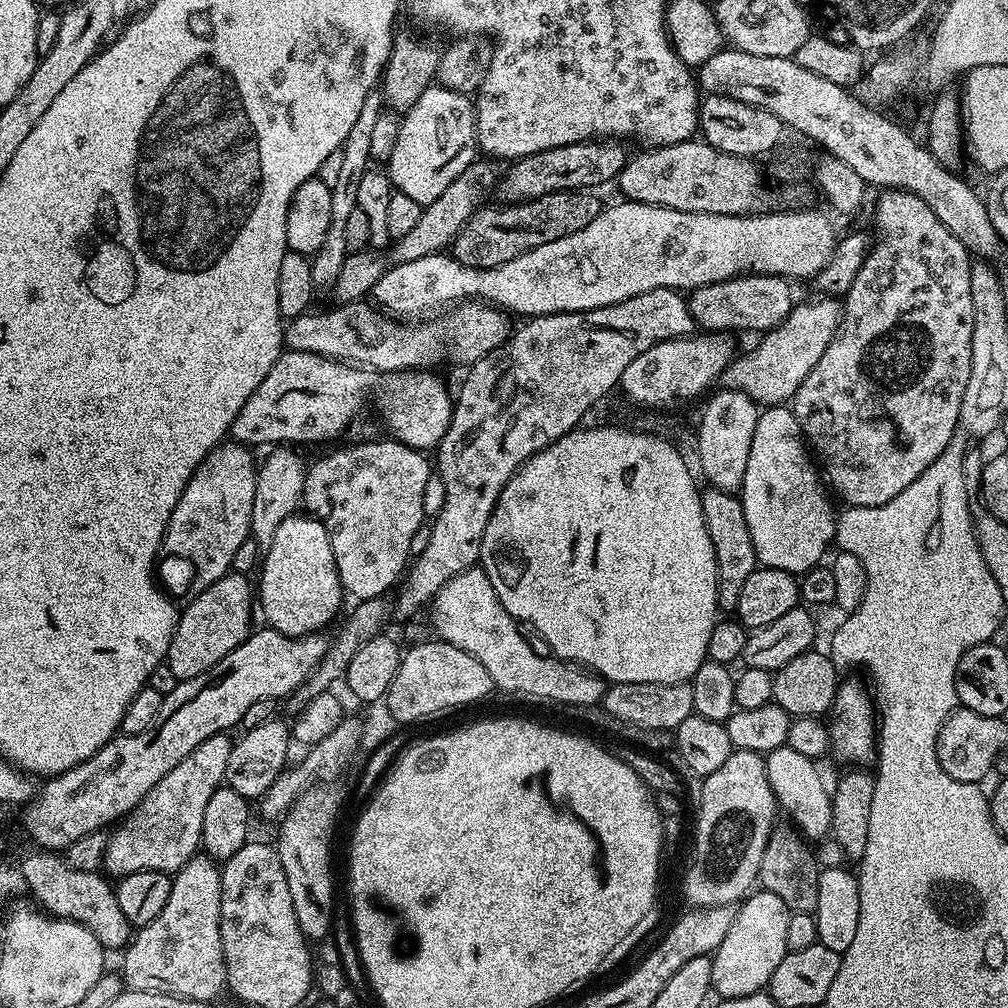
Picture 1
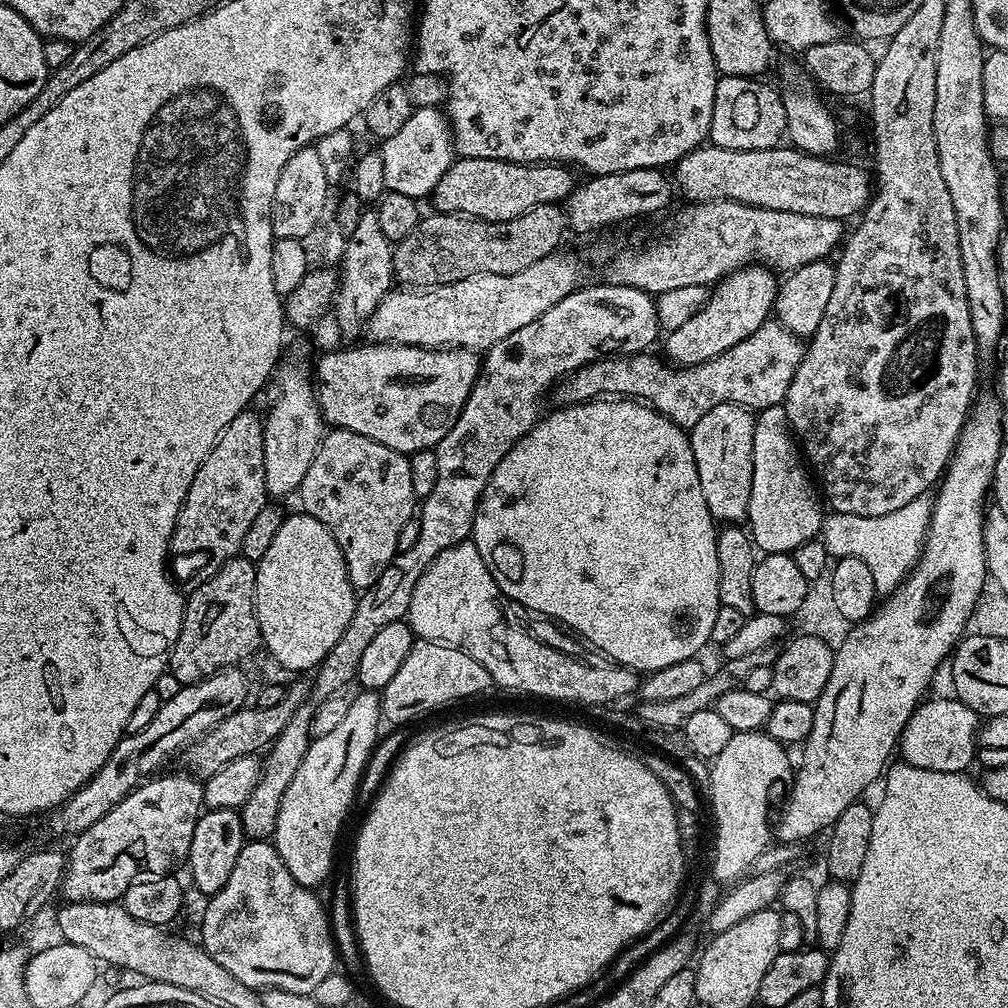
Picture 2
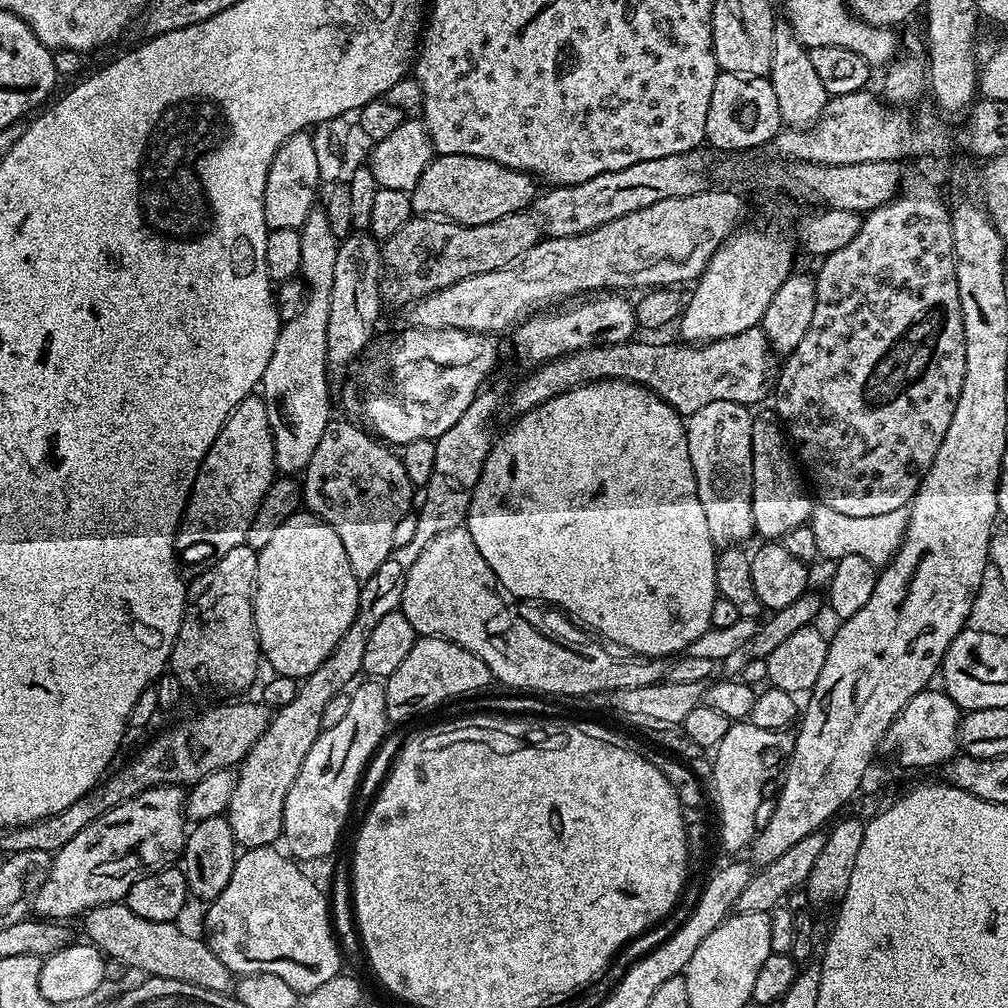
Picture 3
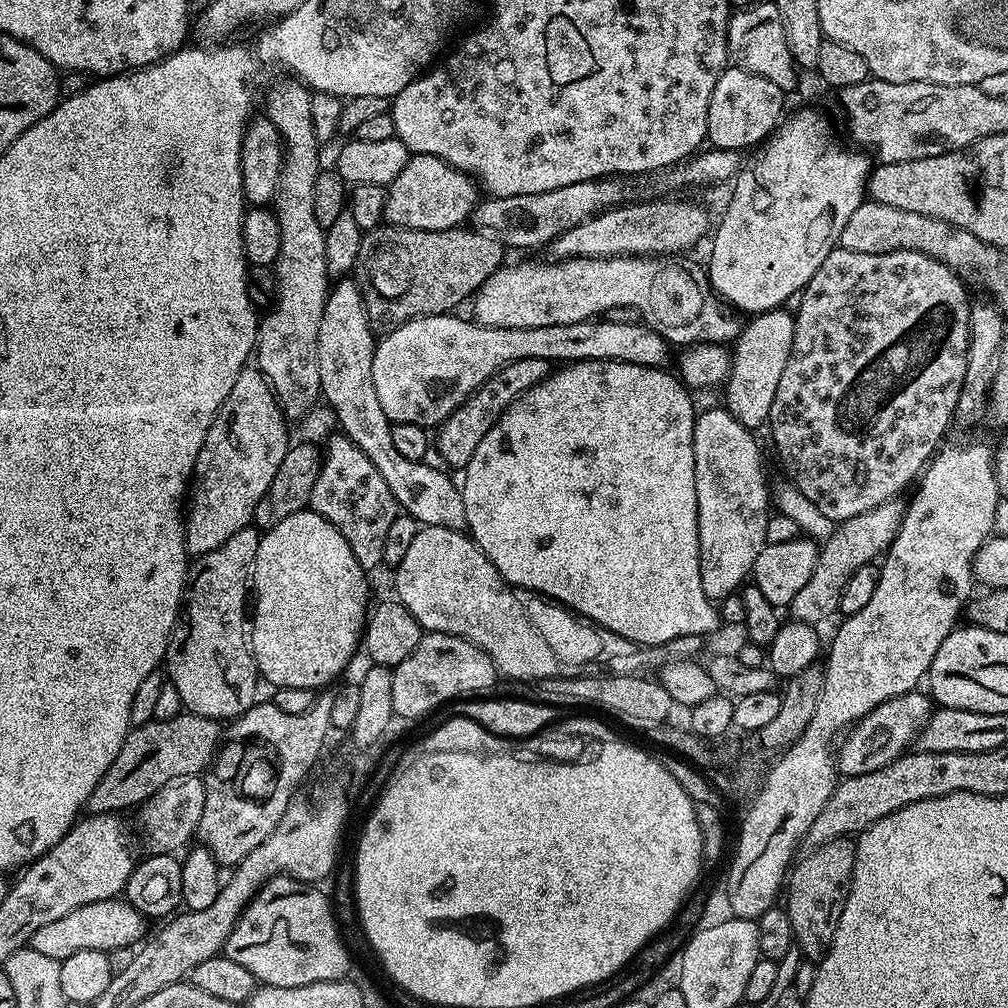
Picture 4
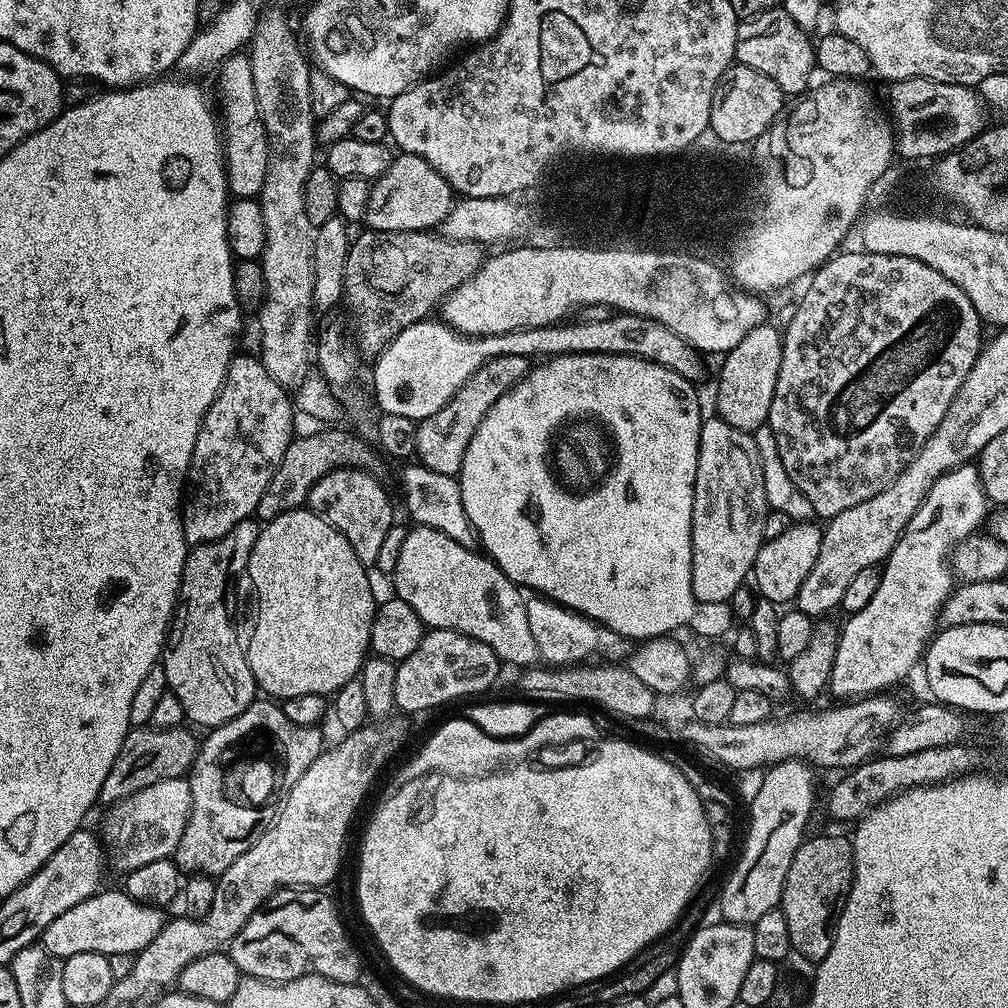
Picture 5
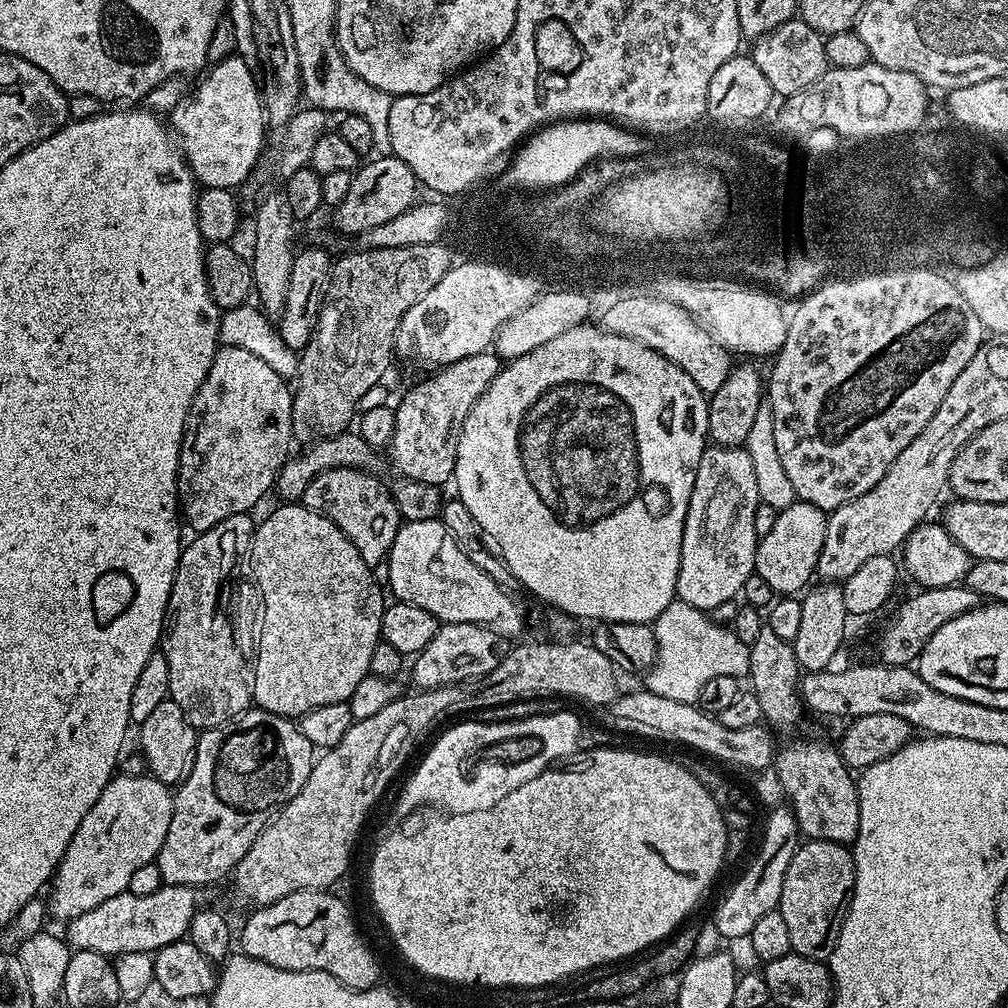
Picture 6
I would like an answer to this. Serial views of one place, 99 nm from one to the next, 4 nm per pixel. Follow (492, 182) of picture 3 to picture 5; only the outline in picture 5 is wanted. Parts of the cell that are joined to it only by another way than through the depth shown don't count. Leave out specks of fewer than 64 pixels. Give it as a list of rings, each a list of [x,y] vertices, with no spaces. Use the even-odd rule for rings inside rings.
[[[409,152],[389,159],[388,168],[371,181],[363,223],[374,232],[422,232],[443,220],[454,203],[454,193],[422,158]]]

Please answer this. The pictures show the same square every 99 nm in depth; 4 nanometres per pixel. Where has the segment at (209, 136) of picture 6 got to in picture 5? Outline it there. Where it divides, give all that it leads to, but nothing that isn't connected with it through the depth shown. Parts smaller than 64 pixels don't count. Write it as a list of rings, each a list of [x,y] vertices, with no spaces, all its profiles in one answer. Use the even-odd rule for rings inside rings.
[[[239,52],[224,60],[218,70],[217,78],[224,118],[222,136],[225,140],[224,152],[229,191],[238,198],[254,198],[259,195],[264,184],[268,147],[267,136],[258,114],[253,71],[250,70],[248,56]]]

